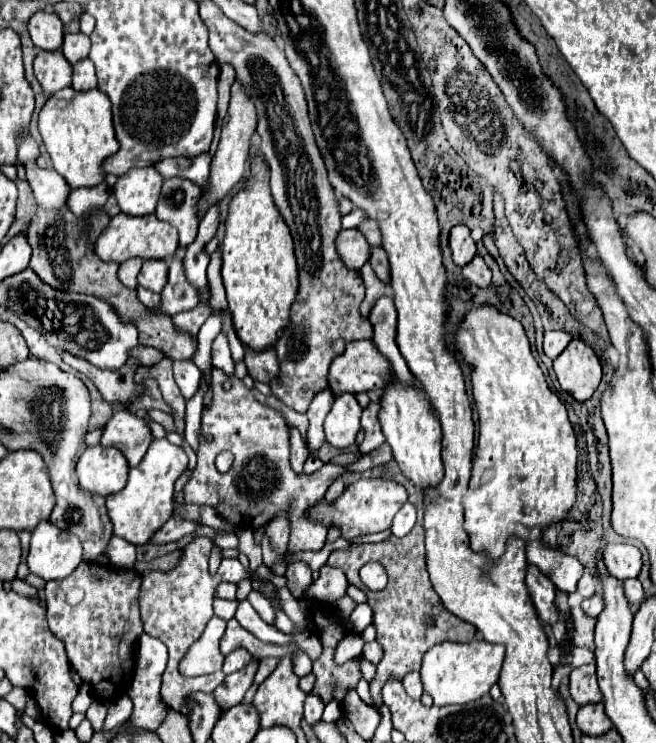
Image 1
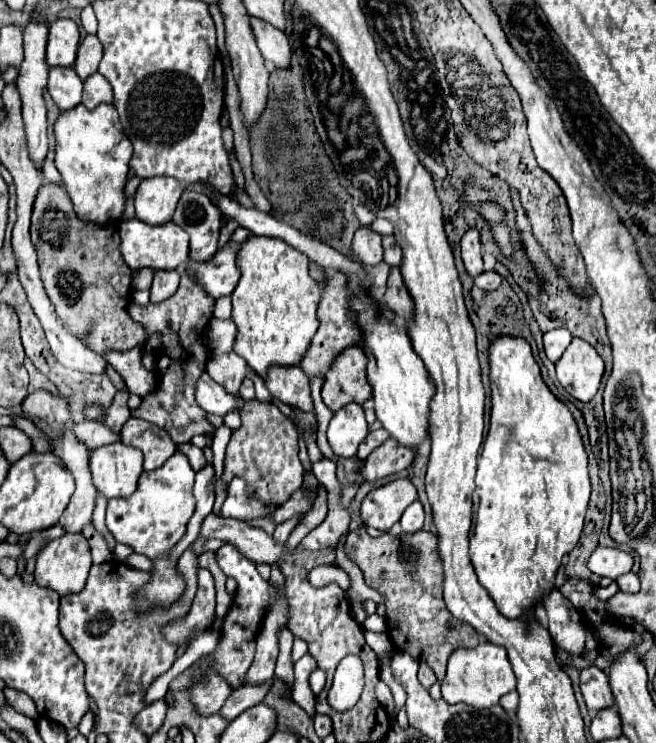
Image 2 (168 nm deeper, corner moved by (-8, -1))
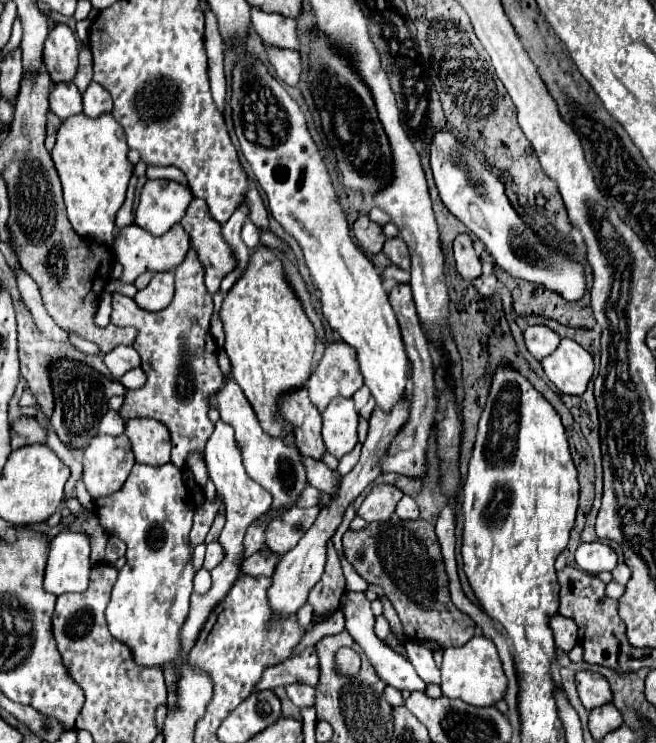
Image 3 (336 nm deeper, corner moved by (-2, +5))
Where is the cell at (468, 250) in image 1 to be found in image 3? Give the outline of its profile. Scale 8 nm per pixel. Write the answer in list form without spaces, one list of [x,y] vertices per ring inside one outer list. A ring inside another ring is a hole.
[[[459,234],[453,242],[453,250],[455,250],[455,264],[457,264],[457,272],[465,278],[465,280],[475,280],[481,276],[481,262],[479,256],[475,254],[473,242],[469,234]]]

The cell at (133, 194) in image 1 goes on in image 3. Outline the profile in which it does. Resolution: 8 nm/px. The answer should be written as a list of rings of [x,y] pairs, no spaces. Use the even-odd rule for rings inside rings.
[[[147,180],[147,184],[141,190],[141,200],[135,212],[135,224],[145,228],[153,236],[163,236],[173,224],[179,224],[189,208],[189,200],[193,200],[193,194],[187,186],[173,182],[173,180]]]

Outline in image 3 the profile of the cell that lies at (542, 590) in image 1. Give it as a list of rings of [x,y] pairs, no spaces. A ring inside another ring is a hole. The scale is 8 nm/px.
[[[555,614],[549,624],[553,628],[557,648],[563,650],[565,654],[569,654],[573,650],[573,646],[577,644],[577,624],[573,624],[573,620],[559,616],[559,614]]]

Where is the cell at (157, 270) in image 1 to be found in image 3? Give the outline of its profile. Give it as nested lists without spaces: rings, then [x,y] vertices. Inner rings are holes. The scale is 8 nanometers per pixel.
[[[159,272],[153,276],[145,290],[135,294],[135,302],[139,308],[147,312],[159,312],[171,304],[173,298],[173,272]]]

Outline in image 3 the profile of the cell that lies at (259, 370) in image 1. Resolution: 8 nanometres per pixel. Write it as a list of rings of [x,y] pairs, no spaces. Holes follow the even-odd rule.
[[[307,390],[287,394],[281,404],[281,414],[295,426],[297,450],[307,458],[321,460],[327,452],[321,438],[321,414],[311,404]]]

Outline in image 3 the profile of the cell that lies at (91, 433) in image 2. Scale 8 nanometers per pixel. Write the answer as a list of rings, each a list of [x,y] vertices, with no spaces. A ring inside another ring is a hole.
[[[109,410],[105,416],[103,416],[103,420],[101,420],[101,424],[99,424],[99,432],[101,434],[123,434],[125,432],[125,420],[119,416],[119,412],[115,412],[115,410]]]

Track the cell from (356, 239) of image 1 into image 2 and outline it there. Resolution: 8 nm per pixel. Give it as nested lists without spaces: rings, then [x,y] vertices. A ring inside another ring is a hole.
[[[361,226],[355,236],[353,236],[353,244],[351,244],[353,254],[357,256],[357,260],[365,266],[375,266],[379,262],[383,262],[383,248],[381,248],[381,234],[373,232],[369,226]]]

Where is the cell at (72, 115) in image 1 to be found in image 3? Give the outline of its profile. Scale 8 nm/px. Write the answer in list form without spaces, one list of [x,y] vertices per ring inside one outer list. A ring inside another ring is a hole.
[[[77,114],[65,120],[57,132],[57,144],[51,156],[63,184],[67,218],[77,234],[93,238],[99,244],[113,246],[115,240],[115,214],[125,200],[127,184],[133,176],[133,164],[127,152],[129,146],[123,128],[111,114],[95,120]]]

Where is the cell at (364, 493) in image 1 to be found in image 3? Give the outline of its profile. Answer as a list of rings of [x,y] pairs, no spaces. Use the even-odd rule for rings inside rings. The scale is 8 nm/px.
[[[379,484],[373,486],[373,490],[369,492],[369,496],[363,500],[363,504],[357,510],[357,516],[361,516],[367,522],[375,522],[375,520],[389,520],[389,516],[395,512],[397,502],[401,500],[401,492],[399,488],[391,486],[391,484]]]

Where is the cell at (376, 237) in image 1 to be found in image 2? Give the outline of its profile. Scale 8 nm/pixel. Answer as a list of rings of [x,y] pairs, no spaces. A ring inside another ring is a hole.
[[[383,236],[383,248],[385,248],[385,262],[389,266],[399,266],[401,264],[401,248],[397,246],[393,236]]]

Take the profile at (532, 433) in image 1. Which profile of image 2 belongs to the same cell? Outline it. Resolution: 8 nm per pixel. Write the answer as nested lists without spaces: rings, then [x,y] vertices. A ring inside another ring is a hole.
[[[495,336],[489,346],[489,368],[493,408],[489,434],[477,460],[469,556],[481,586],[495,600],[499,612],[507,618],[517,618],[553,588],[563,554],[575,548],[583,530],[591,482],[587,474],[587,452],[577,424],[569,408],[551,394],[541,378],[529,342],[519,336]]]

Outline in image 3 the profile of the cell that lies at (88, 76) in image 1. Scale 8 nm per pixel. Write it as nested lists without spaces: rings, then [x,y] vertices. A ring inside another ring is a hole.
[[[91,82],[87,92],[83,94],[83,114],[89,118],[99,118],[101,114],[111,112],[113,100],[105,88],[101,88],[97,82]]]

